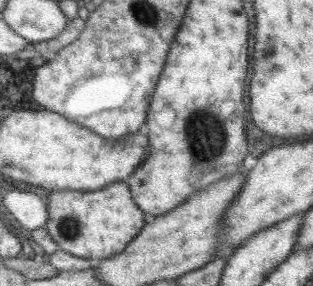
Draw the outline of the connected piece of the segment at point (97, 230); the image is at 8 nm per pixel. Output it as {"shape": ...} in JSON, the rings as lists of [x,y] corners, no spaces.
{"shape":[[[127,181],[97,191],[55,191],[47,202],[50,235],[62,251],[83,259],[107,259],[124,253],[148,225],[148,214],[137,205]]]}

